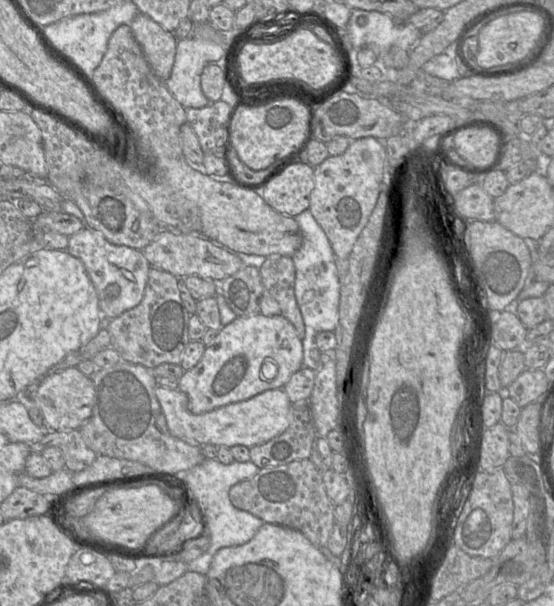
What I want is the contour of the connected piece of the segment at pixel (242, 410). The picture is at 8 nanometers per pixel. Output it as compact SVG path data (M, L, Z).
M157 385L155 395L161 405L170 433L176 438L200 446L244 445L251 448L279 436L291 422L292 403L283 388L266 390L247 400L230 403L199 415L189 411L188 396L179 389Z

